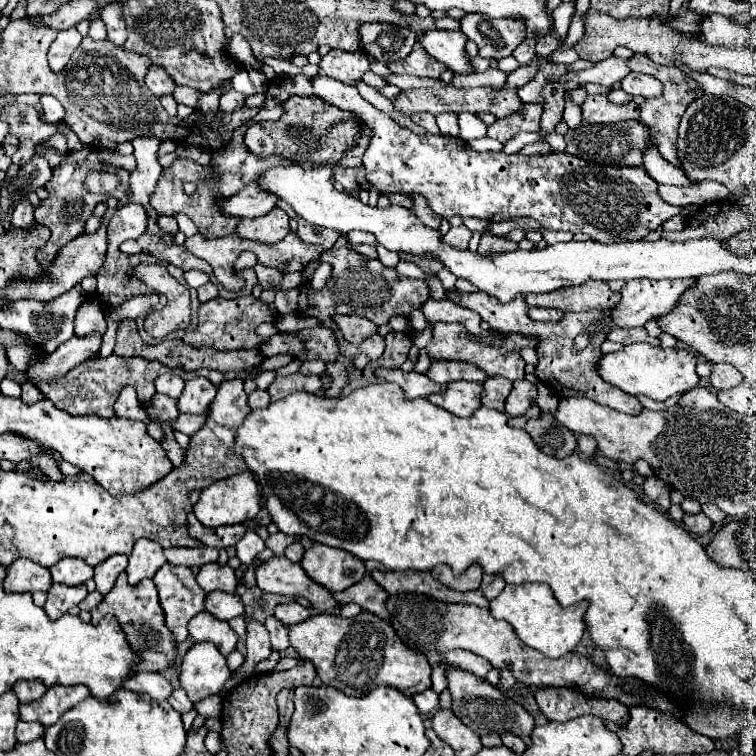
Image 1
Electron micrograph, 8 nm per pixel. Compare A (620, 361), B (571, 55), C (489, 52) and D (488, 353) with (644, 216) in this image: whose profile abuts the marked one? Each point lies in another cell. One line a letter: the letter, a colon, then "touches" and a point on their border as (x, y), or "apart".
A: apart
B: apart
C: apart
D: apart

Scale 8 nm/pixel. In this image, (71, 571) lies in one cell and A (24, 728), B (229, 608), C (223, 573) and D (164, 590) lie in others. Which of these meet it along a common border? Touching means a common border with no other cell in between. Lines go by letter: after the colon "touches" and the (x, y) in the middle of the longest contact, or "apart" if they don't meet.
A: apart
B: apart
C: apart
D: apart

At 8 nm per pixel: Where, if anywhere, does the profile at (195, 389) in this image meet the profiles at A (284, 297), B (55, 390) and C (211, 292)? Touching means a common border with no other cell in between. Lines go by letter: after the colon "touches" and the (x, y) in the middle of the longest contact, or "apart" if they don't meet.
A: apart
B: touches (206, 378)
C: apart

